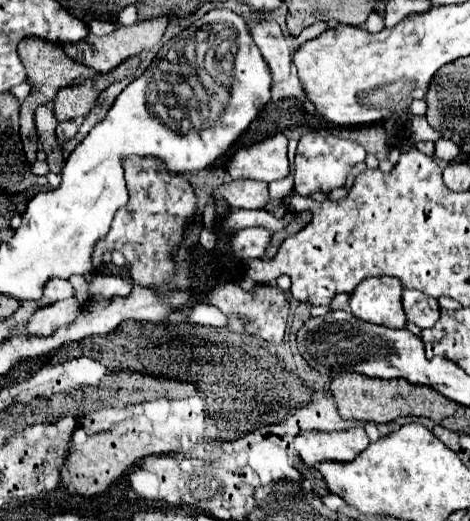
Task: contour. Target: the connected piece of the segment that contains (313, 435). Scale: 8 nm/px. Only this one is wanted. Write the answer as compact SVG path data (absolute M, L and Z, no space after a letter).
M363 427L343 431L305 431L295 437L295 449L307 467L319 461L351 461L369 445Z

